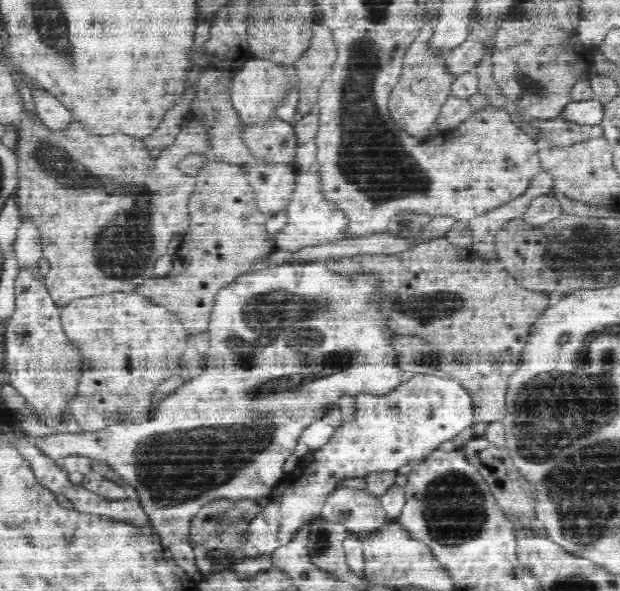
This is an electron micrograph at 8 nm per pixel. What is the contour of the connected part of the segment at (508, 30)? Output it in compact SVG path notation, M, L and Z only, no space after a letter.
M508 17L499 25L488 55L496 85L512 103L515 103L519 116L550 119L561 115L564 108L573 101L572 88L580 82L580 79L587 80L588 75L592 75L591 54L597 49L586 49L585 43L581 42L580 31L577 30L578 25L568 31L568 29L558 29L546 23L538 23L538 21L534 25L524 21L522 17Z

